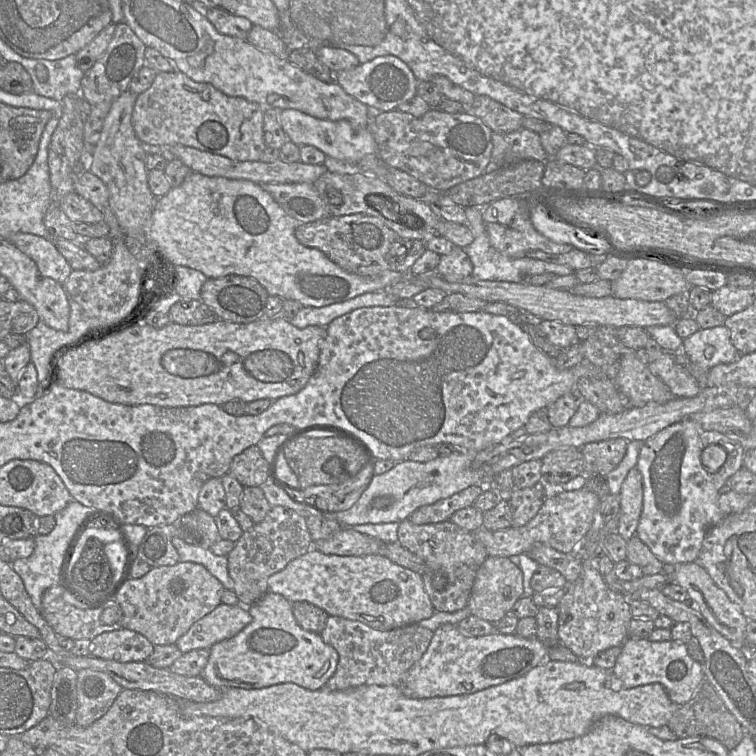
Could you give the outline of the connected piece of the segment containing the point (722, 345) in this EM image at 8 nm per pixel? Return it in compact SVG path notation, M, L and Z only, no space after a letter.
M723 324L699 329L683 339L681 352L690 364L693 376L702 384L702 376L712 367L735 361L741 354L730 339L729 329Z

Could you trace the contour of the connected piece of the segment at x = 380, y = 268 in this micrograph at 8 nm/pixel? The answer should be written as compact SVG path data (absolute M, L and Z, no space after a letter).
M367 214L329 216L300 224L295 230L295 236L302 245L320 250L343 270L360 276L376 275L389 270L389 249L394 242L402 239L381 220Z

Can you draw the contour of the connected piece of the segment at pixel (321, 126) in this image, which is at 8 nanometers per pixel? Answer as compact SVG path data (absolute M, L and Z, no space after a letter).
M282 109L279 119L292 142L298 146L314 146L328 157L356 164L367 155L377 154L377 144L369 128L355 128L346 120L319 119L296 109Z

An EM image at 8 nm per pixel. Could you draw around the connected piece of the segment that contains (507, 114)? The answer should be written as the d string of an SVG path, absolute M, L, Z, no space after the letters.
M475 96L467 111L480 118L495 133L509 133L523 128L523 115L488 96Z

